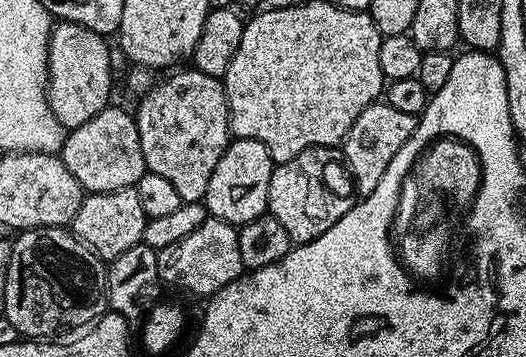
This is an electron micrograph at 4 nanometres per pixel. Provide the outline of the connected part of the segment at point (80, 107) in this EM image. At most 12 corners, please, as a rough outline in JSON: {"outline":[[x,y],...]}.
{"outline":[[58,21],[46,98],[66,130],[111,104],[111,46]]}

